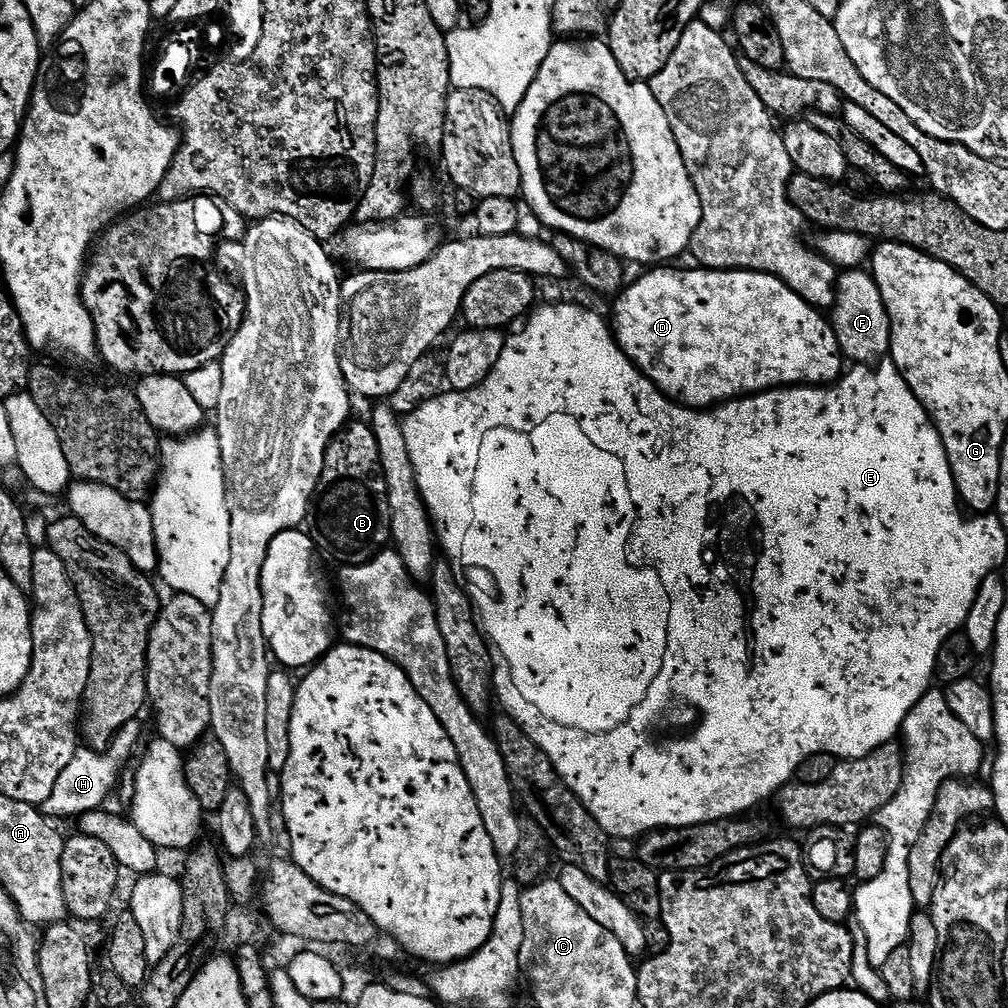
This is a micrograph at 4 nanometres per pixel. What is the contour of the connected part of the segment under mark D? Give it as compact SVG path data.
M656 266L645 276L640 276L636 281L629 283L619 293L616 304L616 324L614 320L614 335L620 343L620 348L629 358L632 365L641 372L658 391L664 393L669 400L674 400L685 408L707 410L717 404L726 404L729 400L754 396L757 392L771 392L774 388L789 386L828 386L840 379L846 368L844 355L840 352L838 338L834 334L829 317L819 308L811 308L809 304L790 286L786 286L777 276L765 272L722 272L715 268L691 266L692 268L672 268L676 266Z

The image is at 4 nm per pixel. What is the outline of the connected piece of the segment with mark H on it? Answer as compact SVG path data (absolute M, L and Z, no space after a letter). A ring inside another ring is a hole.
M136 717L126 722L126 725L122 726L115 735L112 747L106 752L96 752L87 746L77 747L69 765L62 770L53 793L40 806L41 812L49 819L58 820L58 818L79 818L86 813L101 809L111 792L113 795L121 779L121 777L119 778L120 772L142 738L144 732L142 721L141 717Z

